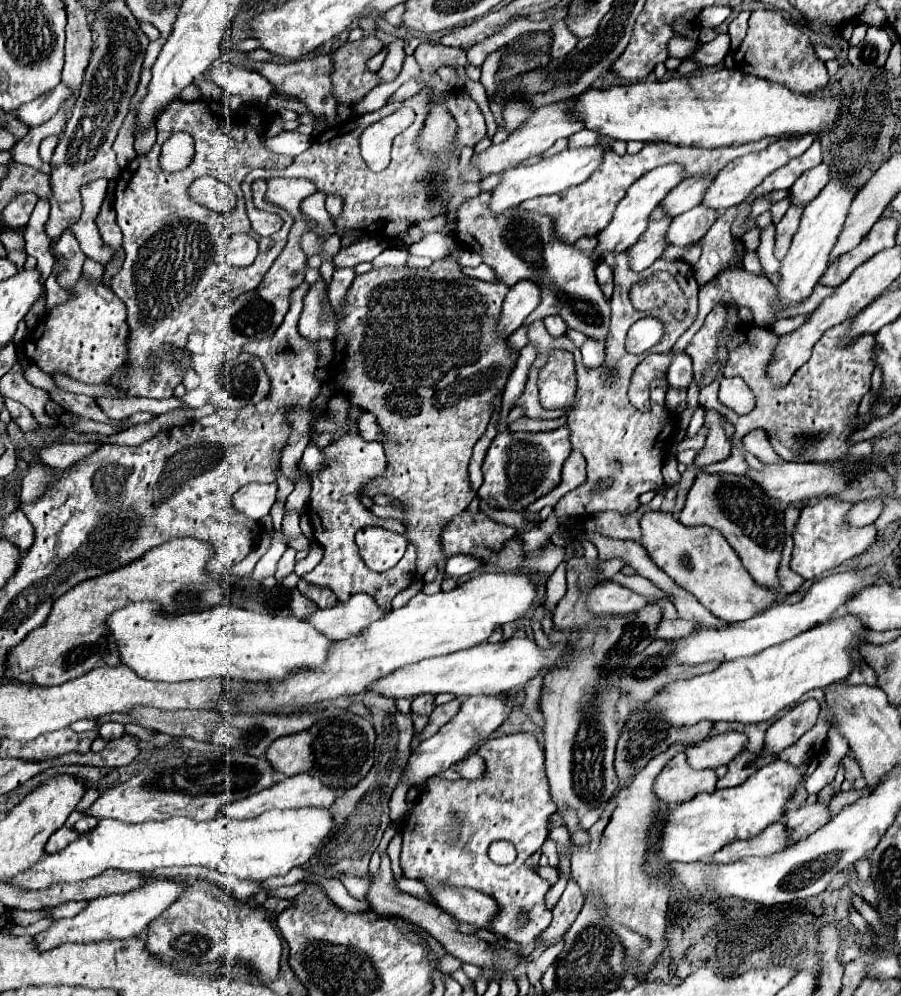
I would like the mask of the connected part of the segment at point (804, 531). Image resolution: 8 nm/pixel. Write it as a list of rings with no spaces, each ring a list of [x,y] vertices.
[[[819,499],[801,509],[801,517],[797,521],[797,531],[795,531],[791,571],[801,575],[803,579],[815,579],[817,575],[835,569],[843,561],[863,553],[875,541],[877,537],[875,525],[863,529],[845,529],[845,525],[841,525],[841,517],[845,517],[849,507],[851,503],[841,503],[835,499]]]

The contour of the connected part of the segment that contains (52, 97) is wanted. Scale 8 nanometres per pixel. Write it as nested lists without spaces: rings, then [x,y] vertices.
[[[59,83],[55,89],[51,89],[51,93],[37,97],[29,105],[21,105],[15,111],[15,115],[27,127],[37,127],[37,125],[43,125],[45,121],[49,121],[59,111],[61,103],[67,101],[69,97],[73,97],[73,89],[67,87],[65,83]]]

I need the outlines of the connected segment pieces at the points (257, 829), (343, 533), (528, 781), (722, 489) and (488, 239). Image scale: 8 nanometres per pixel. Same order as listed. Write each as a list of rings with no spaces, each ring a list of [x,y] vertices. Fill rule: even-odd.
[[[319,807],[285,809],[285,811],[273,809],[273,811],[265,811],[263,815],[259,815],[255,819],[247,819],[247,821],[217,817],[217,819],[211,819],[211,821],[195,823],[191,819],[185,819],[185,817],[173,817],[173,819],[165,819],[165,821],[145,821],[145,823],[131,825],[131,823],[123,823],[123,821],[117,821],[117,819],[103,819],[87,835],[81,835],[79,839],[71,841],[65,849],[61,849],[53,855],[47,855],[43,861],[37,861],[35,865],[31,865],[29,869],[13,875],[7,881],[9,881],[9,885],[13,885],[17,889],[37,891],[37,889],[45,889],[45,887],[51,887],[51,885],[57,885],[57,883],[87,881],[87,879],[93,879],[93,877],[101,875],[107,869],[151,873],[159,867],[173,867],[173,865],[199,865],[199,867],[215,869],[219,873],[235,875],[239,879],[263,881],[263,879],[269,879],[269,877],[275,877],[275,875],[285,875],[293,867],[303,865],[305,861],[309,861],[309,857],[313,857],[315,851],[323,845],[323,839],[327,837],[331,827],[333,827],[331,811],[329,809],[319,809]]]
[[[359,434],[344,435],[329,444],[323,452],[327,457],[327,465],[319,473],[312,475],[309,519],[313,525],[315,539],[325,549],[325,553],[323,553],[321,563],[311,573],[303,575],[303,579],[309,579],[311,583],[319,587],[329,587],[337,595],[339,601],[345,601],[355,593],[367,593],[377,601],[379,609],[391,611],[391,599],[399,591],[407,589],[413,577],[416,577],[416,555],[411,555],[411,547],[415,546],[413,544],[407,546],[403,559],[393,569],[377,573],[365,567],[355,545],[355,533],[367,525],[379,525],[395,533],[405,533],[405,527],[400,522],[393,518],[383,520],[373,515],[369,509],[363,509],[359,501],[361,487],[369,479],[385,471],[383,445],[380,442],[366,442]]]
[[[515,733],[509,737],[489,739],[485,741],[477,751],[485,763],[487,771],[481,779],[475,781],[449,781],[443,777],[431,777],[421,797],[413,809],[413,813],[403,821],[403,847],[401,847],[401,869],[429,869],[429,877],[435,877],[439,883],[455,883],[459,887],[471,887],[479,889],[491,897],[497,899],[501,905],[501,913],[493,921],[493,929],[507,939],[513,939],[521,945],[533,943],[543,929],[551,923],[551,911],[545,905],[545,897],[551,889],[551,883],[541,879],[535,871],[529,871],[523,863],[527,857],[531,857],[535,851],[541,849],[541,845],[547,839],[547,819],[557,811],[557,805],[553,805],[553,799],[549,795],[549,783],[545,777],[545,753],[541,751],[537,739],[531,733]],[[493,841],[511,841],[517,849],[517,859],[513,865],[495,865],[487,849]],[[521,911],[529,913],[529,921],[525,927],[517,927],[517,917]]]
[[[701,473],[697,475],[695,485],[687,495],[687,505],[681,511],[681,521],[687,527],[709,525],[717,529],[729,541],[729,545],[743,561],[743,567],[759,585],[779,589],[777,567],[785,541],[785,525],[783,513],[777,507],[779,501],[765,497],[765,493],[761,493],[761,489],[757,489],[757,485],[753,485],[753,481],[747,477]]]
[[[489,193],[467,199],[457,211],[457,241],[469,243],[469,249],[477,251],[483,257],[483,263],[495,271],[495,277],[505,285],[513,287],[517,281],[533,281],[541,289],[541,305],[525,319],[523,325],[531,325],[535,319],[549,315],[561,315],[565,323],[577,331],[583,331],[587,337],[605,341],[609,329],[609,301],[601,293],[601,287],[595,279],[593,261],[583,251],[577,251],[573,245],[563,245],[553,233],[553,221],[549,217],[511,209],[505,217],[489,217],[485,209]]]

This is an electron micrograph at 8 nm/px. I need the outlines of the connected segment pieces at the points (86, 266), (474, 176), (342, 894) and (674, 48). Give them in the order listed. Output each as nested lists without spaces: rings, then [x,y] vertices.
[[[87,257],[85,263],[83,263],[83,275],[91,277],[91,279],[95,279],[95,281],[101,281],[101,277],[103,277],[103,267],[93,259]]]
[[[466,147],[462,150],[459,159],[459,172],[464,181],[479,182],[480,175],[476,169],[471,167],[471,157],[473,156],[474,149]]]
[[[313,875],[307,882],[316,882],[327,890],[327,895],[329,899],[348,912],[363,912],[369,909],[369,904],[365,901],[359,901],[348,893],[344,885],[338,879],[329,879],[324,877],[319,877],[318,875]]]
[[[673,37],[669,41],[669,55],[679,57],[685,61],[685,57],[691,57],[693,51],[697,51],[699,41],[697,39],[685,39],[685,37]]]

